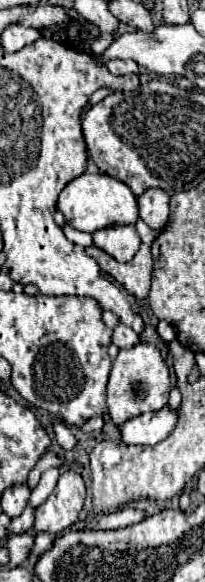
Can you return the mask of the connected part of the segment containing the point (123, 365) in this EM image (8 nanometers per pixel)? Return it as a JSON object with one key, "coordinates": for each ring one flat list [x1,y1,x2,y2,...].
{"coordinates":[[138,341,130,349,120,349,116,359,112,361,110,377,108,377,108,391,106,391,106,405,110,411,110,419,114,425,120,425,122,421,128,421,132,417,138,417,142,413,160,411,168,405,168,393,170,393,170,369,166,365,166,359,162,357,162,351,146,341]]}

